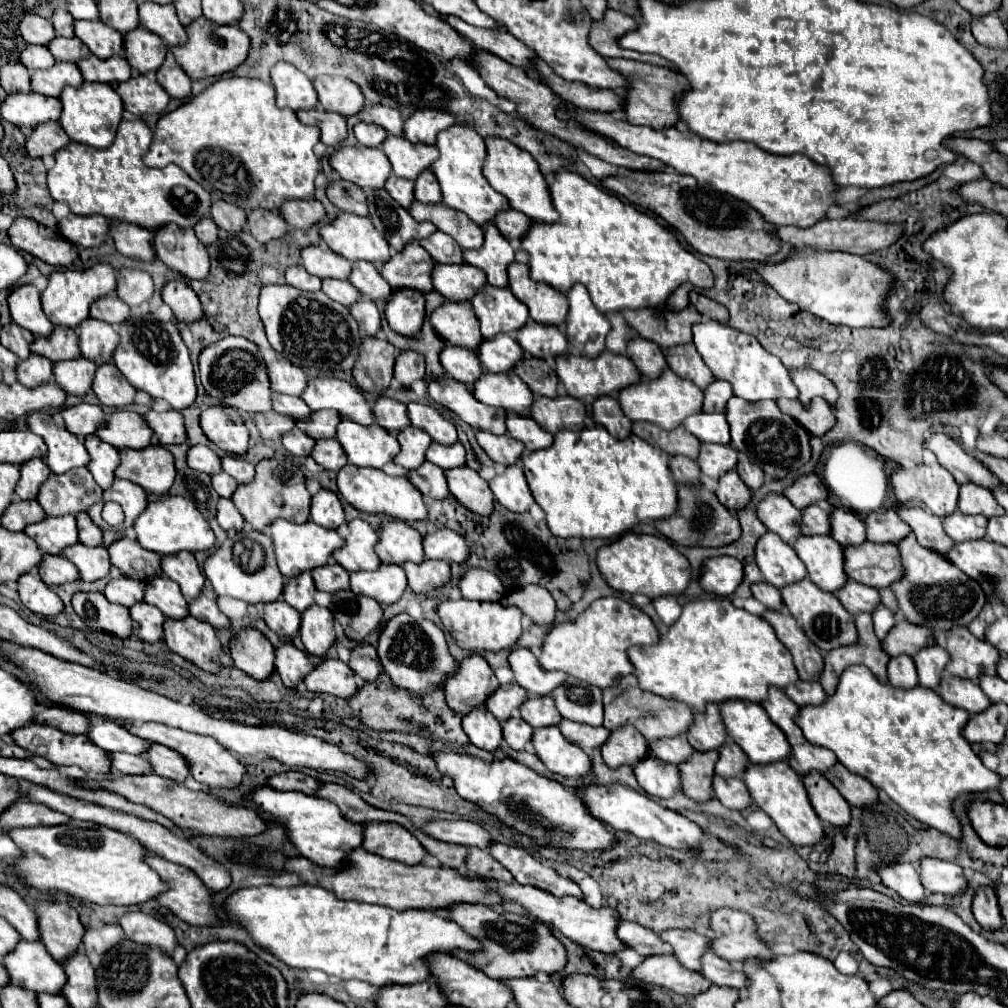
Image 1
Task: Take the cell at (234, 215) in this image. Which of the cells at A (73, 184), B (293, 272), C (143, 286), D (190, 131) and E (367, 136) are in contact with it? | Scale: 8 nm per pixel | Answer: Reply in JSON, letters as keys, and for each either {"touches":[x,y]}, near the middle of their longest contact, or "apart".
{"A":{"touches":[209,208]},"B":"apart","C":"apart","D":{"touches":[232,203]},"E":"apart"}

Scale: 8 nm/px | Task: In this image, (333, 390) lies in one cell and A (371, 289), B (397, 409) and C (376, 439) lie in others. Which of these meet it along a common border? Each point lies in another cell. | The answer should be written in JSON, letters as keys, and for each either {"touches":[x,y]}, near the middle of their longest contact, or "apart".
{"A":"apart","B":{"touches":[372,414]},"C":{"touches":[355,421]}}

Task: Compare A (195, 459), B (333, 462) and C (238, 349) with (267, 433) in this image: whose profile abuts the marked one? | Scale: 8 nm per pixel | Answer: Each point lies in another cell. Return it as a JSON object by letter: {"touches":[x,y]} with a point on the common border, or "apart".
{"A":"apart","B":"apart","C":{"touches":[262,411]}}

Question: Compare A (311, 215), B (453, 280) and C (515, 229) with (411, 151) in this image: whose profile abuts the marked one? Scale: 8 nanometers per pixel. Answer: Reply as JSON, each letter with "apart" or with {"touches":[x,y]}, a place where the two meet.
{"A":"apart","B":"apart","C":"apart"}

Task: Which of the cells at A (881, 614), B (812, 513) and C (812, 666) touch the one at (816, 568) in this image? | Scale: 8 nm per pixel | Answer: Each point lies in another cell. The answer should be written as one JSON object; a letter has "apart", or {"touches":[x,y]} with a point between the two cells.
{"A":"apart","B":{"touches":[815,534]},"C":"apart"}

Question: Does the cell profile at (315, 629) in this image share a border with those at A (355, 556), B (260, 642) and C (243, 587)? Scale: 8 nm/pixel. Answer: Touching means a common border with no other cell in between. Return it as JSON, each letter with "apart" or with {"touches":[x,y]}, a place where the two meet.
{"A":"apart","B":"apart","C":"apart"}

